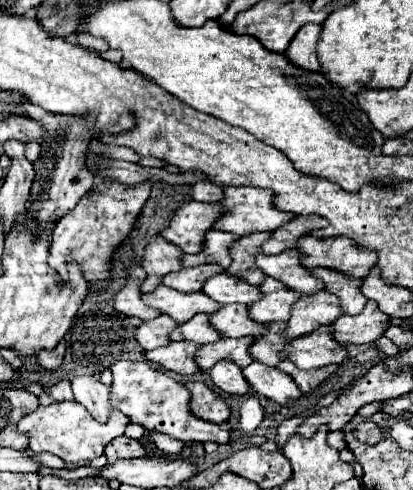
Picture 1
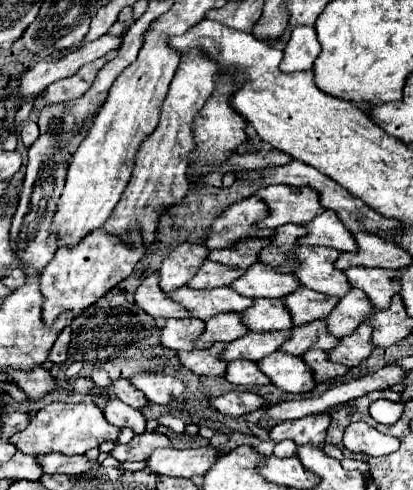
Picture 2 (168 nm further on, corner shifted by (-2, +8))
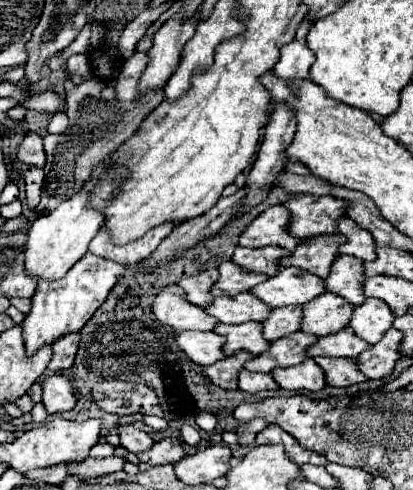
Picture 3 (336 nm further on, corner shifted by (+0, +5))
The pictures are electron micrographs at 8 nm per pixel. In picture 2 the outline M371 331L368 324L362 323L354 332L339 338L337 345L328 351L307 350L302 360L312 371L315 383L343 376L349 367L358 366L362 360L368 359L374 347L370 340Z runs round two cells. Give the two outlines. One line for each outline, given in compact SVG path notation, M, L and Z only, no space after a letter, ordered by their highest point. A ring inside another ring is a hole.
M362 323L354 332L339 338L337 345L326 351L329 361L355 367L368 359L374 347L370 340L371 331L368 324Z
M310 349L302 355L305 365L312 371L315 383L325 383L335 377L343 376L348 372L349 367L343 364L336 364L329 361L327 353L324 350Z

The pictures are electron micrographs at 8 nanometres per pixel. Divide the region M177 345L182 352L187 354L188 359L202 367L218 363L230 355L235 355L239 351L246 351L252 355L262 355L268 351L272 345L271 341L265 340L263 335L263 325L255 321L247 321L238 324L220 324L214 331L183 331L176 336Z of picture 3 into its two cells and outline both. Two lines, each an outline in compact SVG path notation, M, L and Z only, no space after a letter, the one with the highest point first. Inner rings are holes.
M247 321L238 324L220 324L214 332L227 339L223 351L228 356L235 355L239 351L246 351L252 355L262 355L272 345L265 340L263 325L255 321Z
M183 331L178 332L176 336L177 345L182 352L187 354L188 359L194 361L195 364L202 367L212 365L213 363L218 363L228 357L226 352L223 351L225 342L227 339L223 338L221 335L214 331Z

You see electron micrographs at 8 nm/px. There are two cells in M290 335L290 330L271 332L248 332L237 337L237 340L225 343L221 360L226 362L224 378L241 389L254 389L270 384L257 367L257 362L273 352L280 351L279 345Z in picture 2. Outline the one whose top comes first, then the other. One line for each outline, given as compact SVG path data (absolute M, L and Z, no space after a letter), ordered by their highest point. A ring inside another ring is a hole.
M290 330L271 332L248 332L237 337L237 340L225 343L221 360L229 362L235 359L252 360L257 363L261 358L269 356L273 352L280 351L279 345L290 335Z
M235 359L226 362L226 374L228 382L241 389L254 389L270 384L269 377L265 376L252 360Z

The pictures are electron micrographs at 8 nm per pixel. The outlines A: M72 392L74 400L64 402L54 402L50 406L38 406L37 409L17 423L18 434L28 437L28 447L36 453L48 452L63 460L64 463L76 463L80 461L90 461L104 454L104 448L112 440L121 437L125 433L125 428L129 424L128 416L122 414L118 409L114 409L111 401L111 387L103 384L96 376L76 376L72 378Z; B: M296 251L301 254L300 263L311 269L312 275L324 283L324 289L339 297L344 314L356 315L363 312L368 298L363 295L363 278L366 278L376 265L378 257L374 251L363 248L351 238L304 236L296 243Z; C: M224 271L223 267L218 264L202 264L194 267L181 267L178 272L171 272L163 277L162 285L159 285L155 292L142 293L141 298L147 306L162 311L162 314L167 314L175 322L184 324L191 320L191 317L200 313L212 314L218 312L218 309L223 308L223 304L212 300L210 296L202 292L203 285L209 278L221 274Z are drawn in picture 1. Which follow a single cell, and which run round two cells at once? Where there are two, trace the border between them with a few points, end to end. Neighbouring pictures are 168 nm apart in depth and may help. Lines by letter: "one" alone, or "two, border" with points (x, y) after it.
A: two, border (74, 400), (78, 401), (101, 423), (107, 420), (113, 408)
B: two, border (311, 269), (318, 266), (329, 267), (339, 270), (346, 275), (361, 279)
C: two, border (162, 285), (173, 287), (183, 292), (201, 291)

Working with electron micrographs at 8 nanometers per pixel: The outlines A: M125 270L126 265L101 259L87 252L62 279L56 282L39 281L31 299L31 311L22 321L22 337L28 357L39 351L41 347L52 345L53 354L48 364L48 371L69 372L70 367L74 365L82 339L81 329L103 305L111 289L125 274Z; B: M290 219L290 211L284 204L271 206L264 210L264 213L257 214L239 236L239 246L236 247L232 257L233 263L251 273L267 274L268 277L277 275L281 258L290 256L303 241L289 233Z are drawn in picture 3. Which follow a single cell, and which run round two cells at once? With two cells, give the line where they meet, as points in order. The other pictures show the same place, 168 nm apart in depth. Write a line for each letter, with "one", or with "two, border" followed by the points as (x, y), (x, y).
A: two, border (79, 332), (65, 334), (52, 345)
B: two, border (239, 246), (258, 247), (275, 245), (284, 247), (291, 252)

